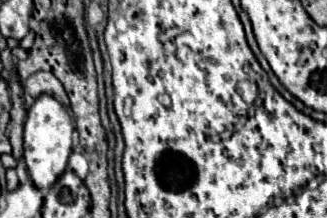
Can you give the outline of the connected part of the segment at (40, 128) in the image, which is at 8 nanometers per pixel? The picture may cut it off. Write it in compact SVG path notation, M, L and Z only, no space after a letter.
M41 94L35 104L27 110L25 132L23 132L23 158L27 162L29 176L37 188L51 188L61 172L65 172L71 156L71 138L73 126L69 112L49 94Z

